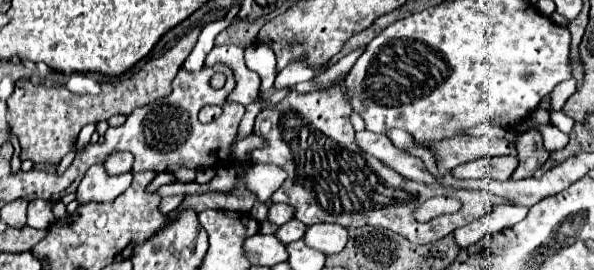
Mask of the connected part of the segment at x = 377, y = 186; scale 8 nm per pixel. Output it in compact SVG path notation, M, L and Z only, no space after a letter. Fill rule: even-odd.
M333 86L331 90L325 92L307 92L307 94L299 94L299 92L289 92L275 108L267 108L263 112L259 112L259 116L255 118L255 128L253 132L263 136L267 140L267 146L261 150L253 150L251 152L251 160L253 164L273 164L273 166L281 166L287 172L287 180L281 184L281 188L271 196L271 202L283 202L295 208L295 218L299 222L303 222L305 226L311 224L319 224L319 222L331 222L331 224L339 224L339 226L381 226L381 228L389 228L397 234L403 234L405 238L409 238L415 244L427 244L433 240L443 238L445 234L453 232L459 226L469 224L475 218L485 216L491 206L495 204L505 204L503 198L483 192L483 190L453 190L453 188L443 188L439 184L421 184L421 182L413 182L407 180L403 176L399 176L397 172L389 170L383 162L379 162L377 158L365 154L363 150L359 150L359 146L355 144L355 130L351 126L351 108L349 102L343 98L345 88L343 86ZM435 196L449 196L461 202L461 208L453 214L443 214L437 216L429 222L419 222L413 212L423 206L429 198Z

